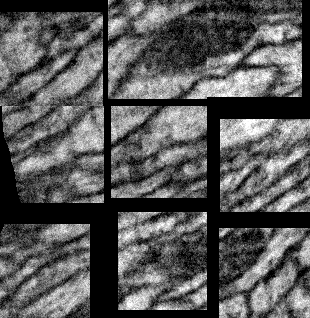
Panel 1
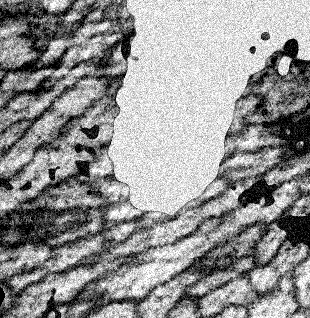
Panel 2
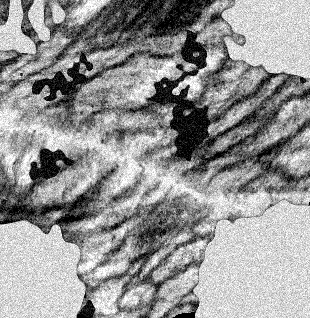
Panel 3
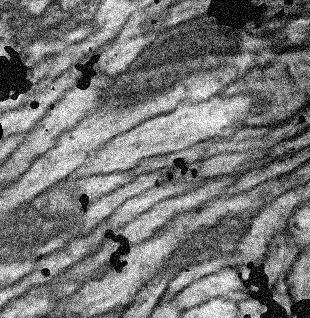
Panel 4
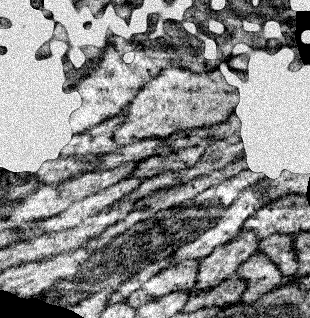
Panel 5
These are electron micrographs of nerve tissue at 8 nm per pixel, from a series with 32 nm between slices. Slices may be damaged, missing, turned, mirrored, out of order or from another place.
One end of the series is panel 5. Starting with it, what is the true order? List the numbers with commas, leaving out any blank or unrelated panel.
5, 1, 3, 4, 2

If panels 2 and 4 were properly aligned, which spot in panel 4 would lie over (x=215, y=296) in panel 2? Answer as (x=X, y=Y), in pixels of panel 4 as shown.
(x=199, y=285)

